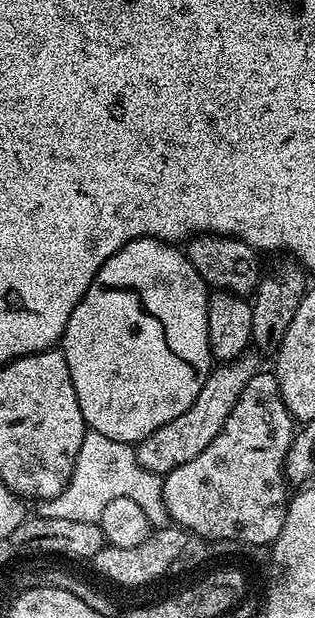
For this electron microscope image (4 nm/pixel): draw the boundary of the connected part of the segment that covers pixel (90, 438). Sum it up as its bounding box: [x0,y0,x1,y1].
[37,430,170,528]

